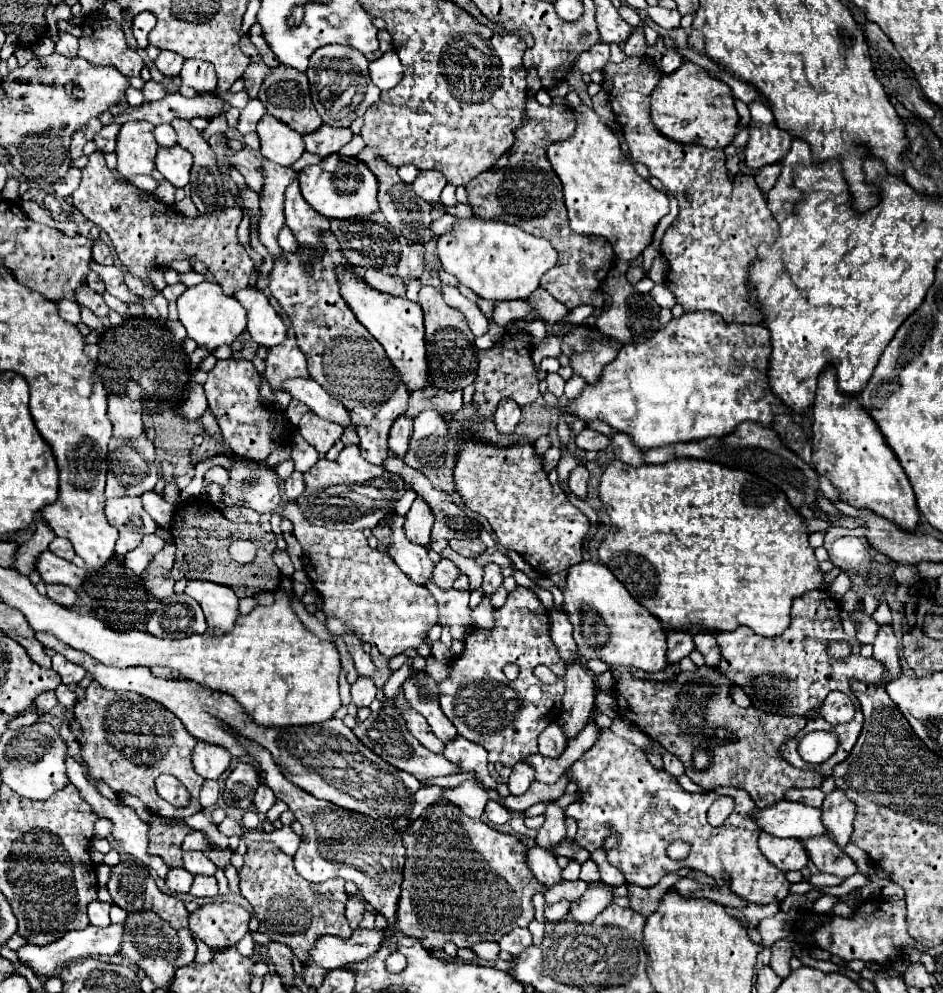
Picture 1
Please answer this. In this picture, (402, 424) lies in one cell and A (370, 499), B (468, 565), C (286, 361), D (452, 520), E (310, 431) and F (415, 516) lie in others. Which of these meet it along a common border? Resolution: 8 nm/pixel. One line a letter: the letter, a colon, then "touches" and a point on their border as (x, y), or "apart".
A: apart
B: apart
C: apart
D: touches (395, 454)
E: apart
F: apart

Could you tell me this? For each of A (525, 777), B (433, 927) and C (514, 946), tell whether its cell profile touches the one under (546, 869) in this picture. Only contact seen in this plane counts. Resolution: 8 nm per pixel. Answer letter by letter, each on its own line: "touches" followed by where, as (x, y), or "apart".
A: apart
B: touches (532, 871)
C: apart

